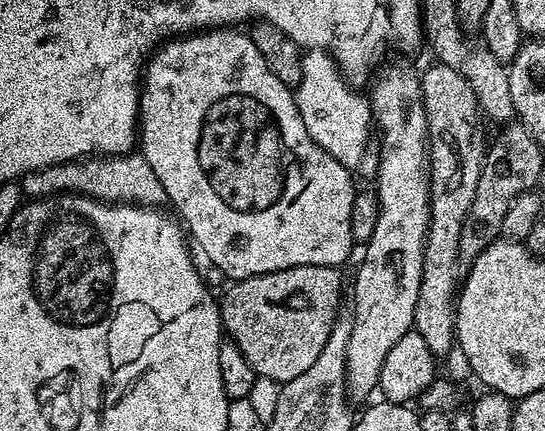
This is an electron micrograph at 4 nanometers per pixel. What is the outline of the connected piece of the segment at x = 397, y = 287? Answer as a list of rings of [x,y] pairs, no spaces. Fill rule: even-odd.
[[[388,65],[372,78],[367,89],[375,129],[376,132],[377,129],[381,132],[375,178],[379,219],[375,223],[375,232],[371,239],[364,242],[365,254],[361,257],[361,266],[358,267],[357,278],[353,281],[353,326],[351,339],[347,339],[345,364],[347,393],[353,399],[365,397],[372,389],[374,392],[378,388],[387,351],[391,351],[391,347],[395,347],[395,343],[399,343],[399,339],[403,339],[403,335],[413,329],[415,299],[419,299],[419,279],[423,275],[425,233],[429,229],[429,132],[425,108],[421,102],[421,79],[418,70],[413,70],[409,65]]]

